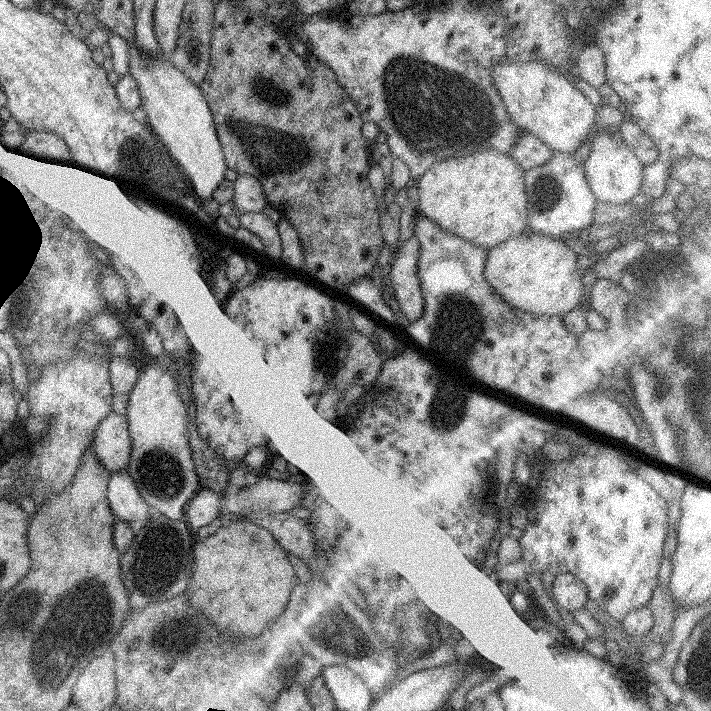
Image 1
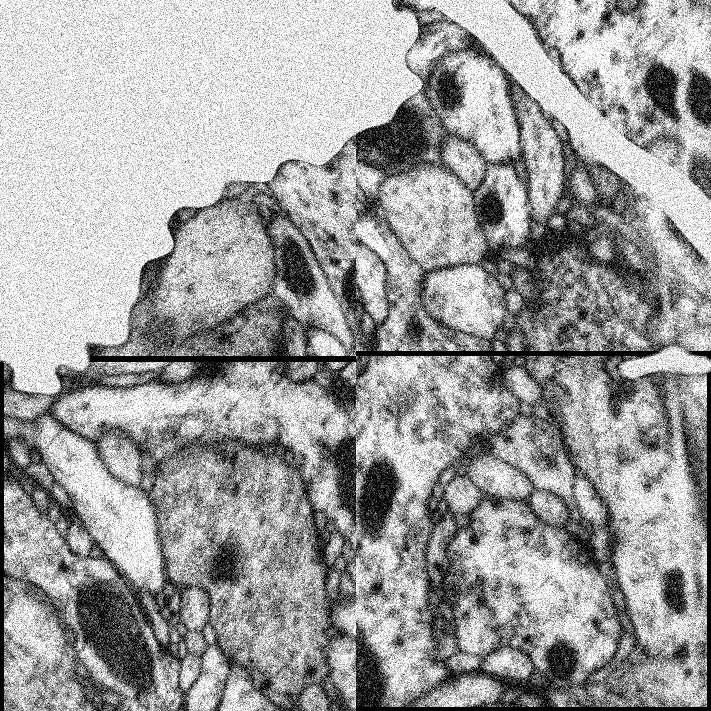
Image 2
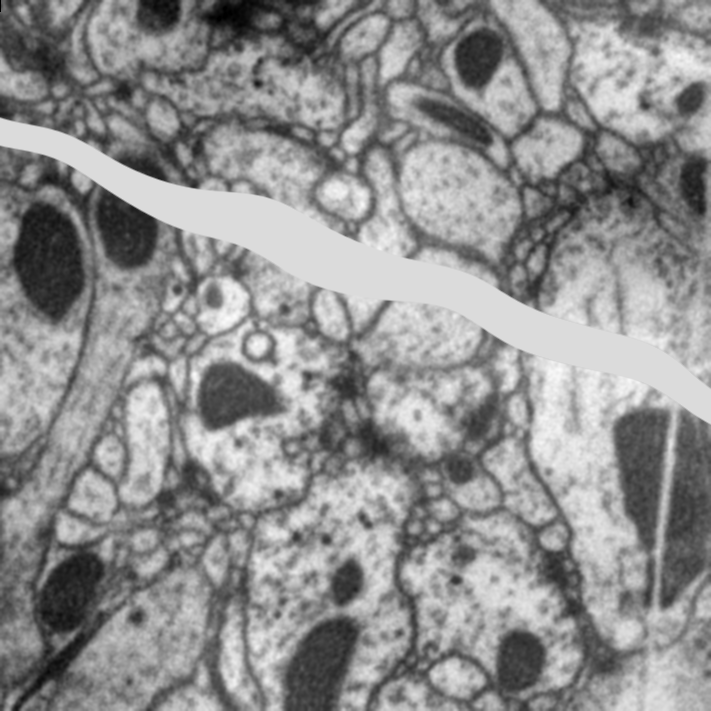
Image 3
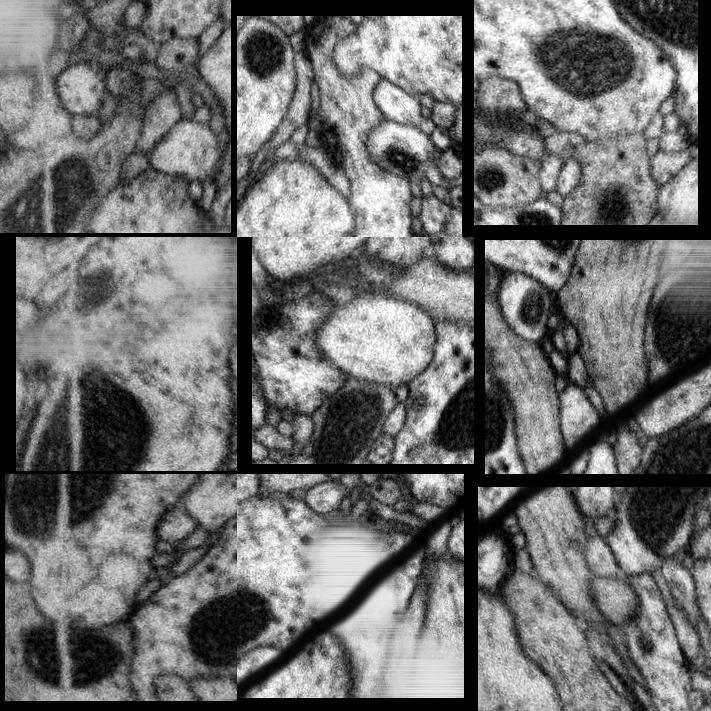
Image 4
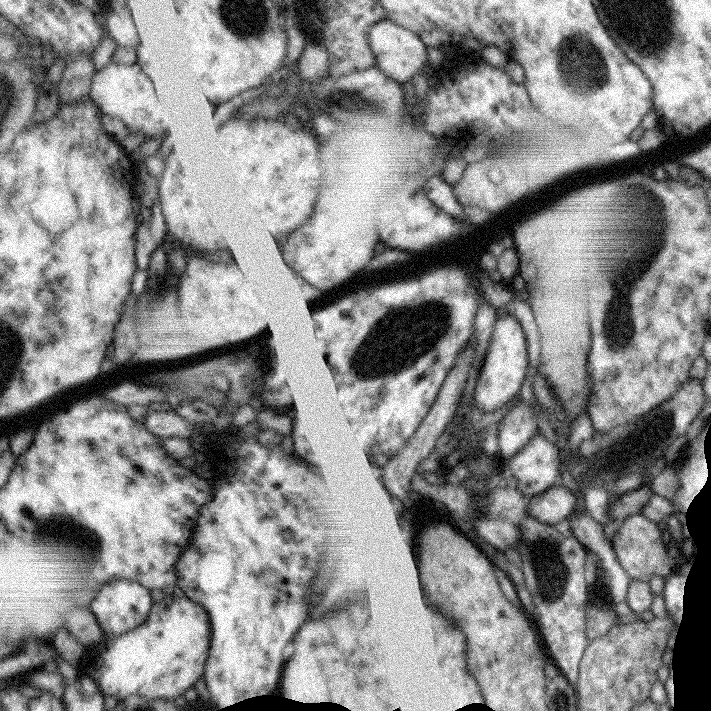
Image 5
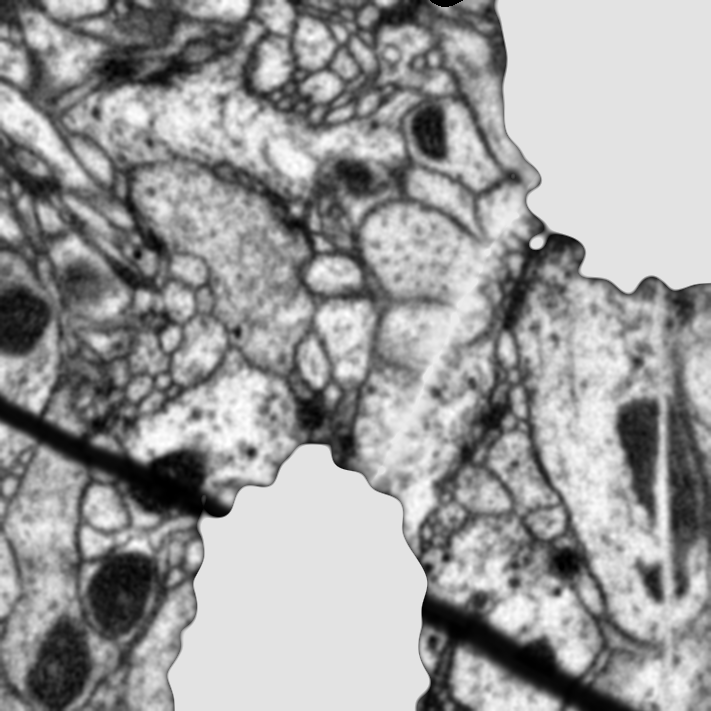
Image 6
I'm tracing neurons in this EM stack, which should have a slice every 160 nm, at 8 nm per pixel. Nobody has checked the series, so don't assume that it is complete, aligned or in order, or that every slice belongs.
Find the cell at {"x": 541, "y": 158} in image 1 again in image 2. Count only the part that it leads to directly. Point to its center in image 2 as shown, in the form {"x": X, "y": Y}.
{"x": 467, "y": 162}

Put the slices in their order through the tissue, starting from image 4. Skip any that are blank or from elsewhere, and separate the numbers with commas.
4, 5, 3, 6, 2, 1

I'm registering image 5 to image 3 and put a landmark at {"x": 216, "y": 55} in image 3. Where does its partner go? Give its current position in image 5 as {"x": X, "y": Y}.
{"x": 531, "y": 80}

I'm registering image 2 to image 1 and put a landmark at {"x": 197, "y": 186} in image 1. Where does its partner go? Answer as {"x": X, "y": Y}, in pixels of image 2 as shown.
{"x": 146, "y": 611}

